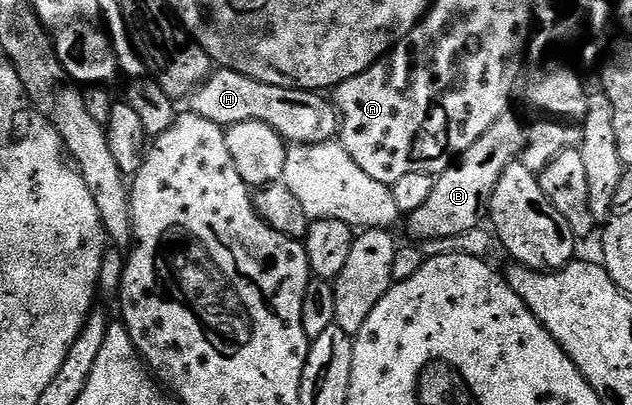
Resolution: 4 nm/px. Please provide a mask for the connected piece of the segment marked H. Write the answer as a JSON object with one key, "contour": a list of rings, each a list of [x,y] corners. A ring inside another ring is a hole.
{"contour":[[[219,68],[189,95],[189,110],[224,128],[245,124],[245,120],[257,120],[261,124],[269,124],[269,128],[273,128],[273,132],[277,132],[288,144],[319,145],[332,141],[339,132],[339,113],[328,99],[326,102],[323,98],[326,97],[319,92],[277,88],[277,84],[265,84],[236,70]]]}

